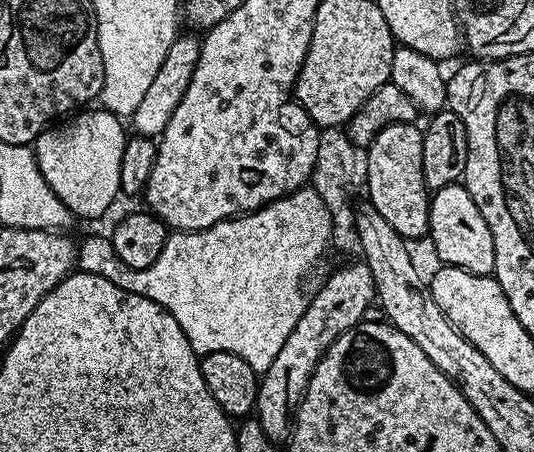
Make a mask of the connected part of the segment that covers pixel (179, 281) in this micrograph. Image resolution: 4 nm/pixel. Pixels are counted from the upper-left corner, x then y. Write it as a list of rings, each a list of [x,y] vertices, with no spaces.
[[[304,185],[255,211],[226,219],[209,229],[168,234],[161,257],[157,257],[149,269],[129,269],[129,265],[113,253],[113,245],[106,234],[87,235],[77,243],[77,267],[85,273],[105,277],[105,281],[113,281],[113,285],[131,295],[157,301],[157,305],[173,313],[173,321],[181,325],[181,333],[189,337],[189,345],[196,355],[233,353],[257,373],[262,373],[273,365],[281,345],[285,345],[289,333],[293,333],[293,325],[301,321],[309,298],[307,282],[331,246],[331,215],[321,193],[311,185]]]

